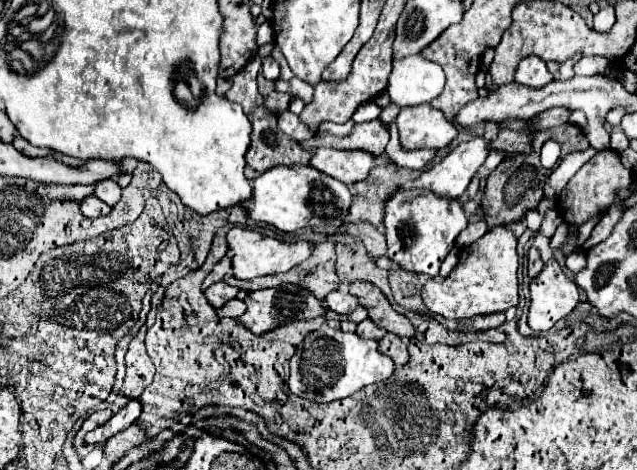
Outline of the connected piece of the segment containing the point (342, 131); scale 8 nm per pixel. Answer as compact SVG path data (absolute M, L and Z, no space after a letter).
M352 119L343 125L326 121L319 126L317 136L324 132L328 132L336 136L346 136L352 131L354 125L355 123Z

